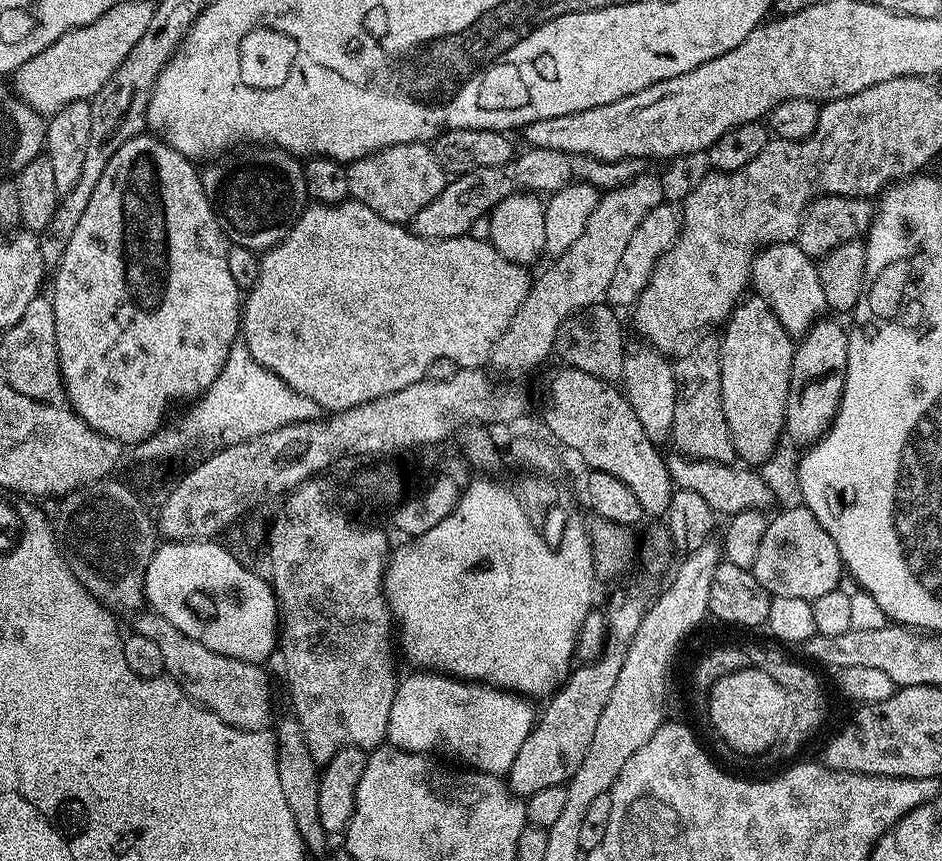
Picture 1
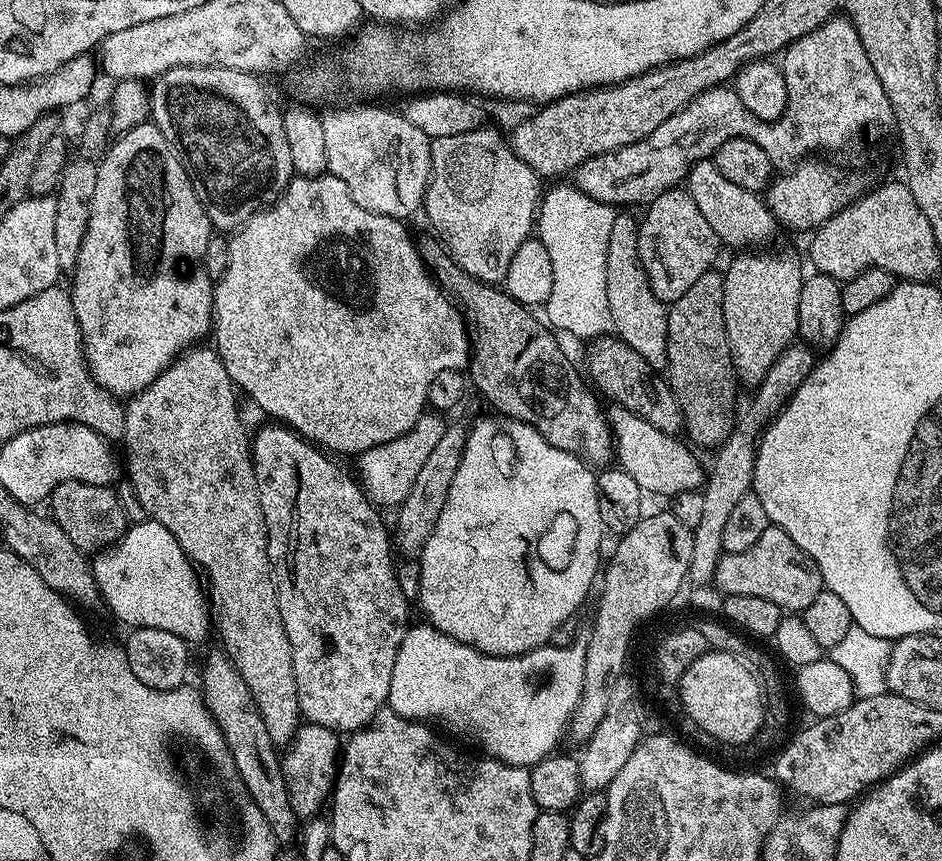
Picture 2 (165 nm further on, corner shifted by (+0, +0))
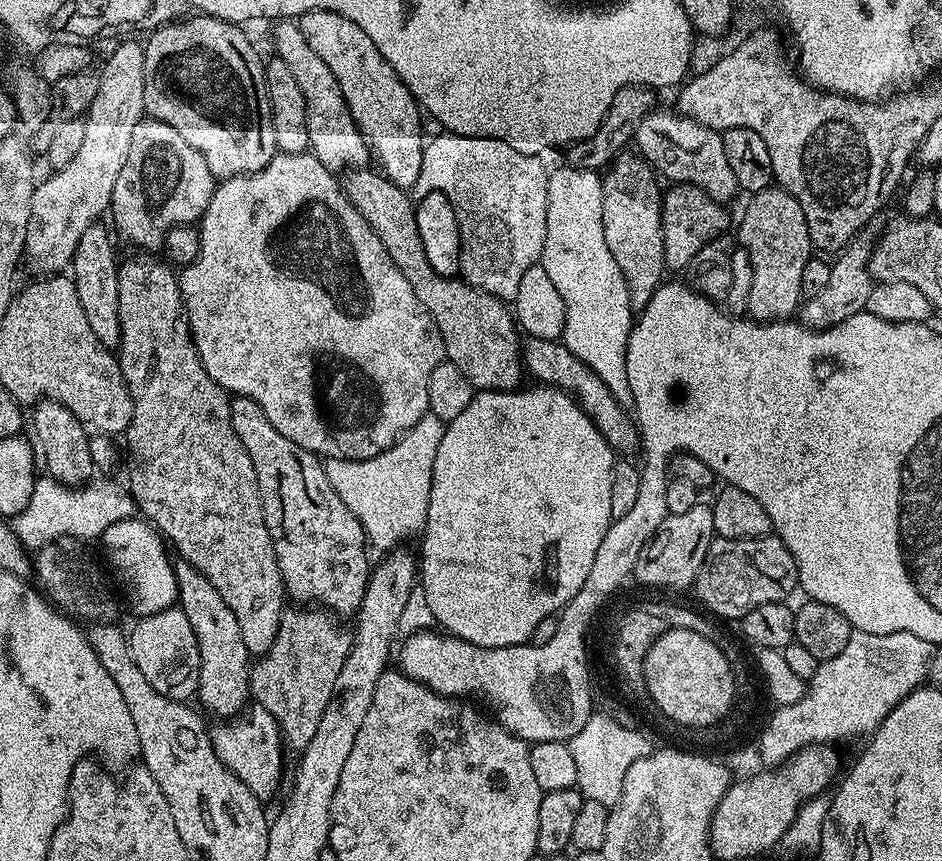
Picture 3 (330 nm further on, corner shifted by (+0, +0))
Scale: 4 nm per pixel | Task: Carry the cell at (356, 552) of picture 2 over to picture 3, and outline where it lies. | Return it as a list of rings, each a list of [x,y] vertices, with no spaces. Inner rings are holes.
[[[236,396],[232,400],[230,422],[234,422],[234,434],[242,438],[242,446],[250,454],[254,462],[254,470],[258,478],[258,490],[262,498],[262,510],[266,530],[270,530],[270,538],[274,546],[274,554],[278,562],[280,577],[284,580],[284,590],[293,601],[301,605],[316,605],[331,610],[341,618],[355,613],[366,594],[370,563],[368,537],[362,530],[362,522],[350,514],[350,506],[338,498],[338,490],[330,486],[330,478],[326,474],[321,457],[316,453],[290,442],[290,438],[282,438],[274,426],[270,426],[270,418],[256,403],[245,396]]]

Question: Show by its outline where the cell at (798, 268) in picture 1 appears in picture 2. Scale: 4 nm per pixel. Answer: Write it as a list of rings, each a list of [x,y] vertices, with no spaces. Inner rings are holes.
[[[715,159],[699,160],[689,168],[686,177],[686,191],[694,198],[694,206],[702,210],[706,222],[710,222],[710,230],[719,238],[721,245],[728,244],[732,250],[748,250],[753,246],[764,246],[768,239],[778,231],[776,218],[767,203],[757,193],[742,190],[742,186],[734,186],[734,182],[722,178],[722,170],[718,170]]]

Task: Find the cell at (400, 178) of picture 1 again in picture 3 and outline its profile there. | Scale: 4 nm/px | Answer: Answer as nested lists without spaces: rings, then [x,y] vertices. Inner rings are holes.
[[[292,20],[279,21],[273,28],[272,44],[275,55],[290,66],[294,79],[298,81],[298,90],[302,90],[302,98],[306,98],[306,124],[310,126],[310,142],[312,155],[337,174],[353,168],[363,168],[369,163],[370,149],[350,110],[344,101],[342,90],[338,86],[338,78],[330,74],[330,66],[310,50],[310,42],[306,42],[306,34],[302,34],[300,26]]]

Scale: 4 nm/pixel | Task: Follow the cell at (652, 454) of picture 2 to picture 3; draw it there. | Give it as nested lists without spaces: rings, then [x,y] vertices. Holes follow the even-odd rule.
[[[528,336],[522,344],[522,364],[532,376],[537,376],[539,383],[544,386],[555,386],[561,392],[568,393],[573,397],[580,409],[592,419],[594,426],[606,438],[606,442],[612,447],[613,453],[632,454],[637,451],[640,442],[638,425],[631,415],[619,402],[606,390],[606,382],[576,357],[560,340],[547,340],[537,336]]]

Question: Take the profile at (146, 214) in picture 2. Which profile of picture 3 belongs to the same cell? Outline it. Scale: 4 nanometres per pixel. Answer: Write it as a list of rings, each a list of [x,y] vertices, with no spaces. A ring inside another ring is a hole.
[[[151,118],[140,120],[134,126],[134,138],[130,138],[126,166],[122,166],[118,182],[114,182],[110,217],[116,223],[115,231],[137,244],[137,249],[163,249],[168,231],[183,224],[195,225],[204,215],[217,183],[210,174],[210,166],[206,166],[206,158],[174,126]]]

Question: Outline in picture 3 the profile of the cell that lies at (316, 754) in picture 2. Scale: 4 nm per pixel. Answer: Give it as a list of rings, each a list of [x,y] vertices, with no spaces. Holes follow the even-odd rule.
[[[258,703],[245,707],[238,716],[221,719],[210,728],[212,745],[218,758],[233,774],[241,780],[262,802],[269,802],[280,788],[280,779],[284,776],[284,752],[286,745],[280,735],[280,727],[270,714]]]

